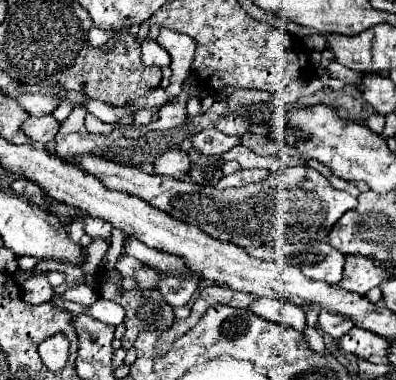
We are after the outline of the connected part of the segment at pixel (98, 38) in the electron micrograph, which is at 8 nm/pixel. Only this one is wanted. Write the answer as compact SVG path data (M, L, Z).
M92 26L88 32L88 41L93 47L100 47L110 38L112 38L117 30L114 31L103 31L102 29Z

